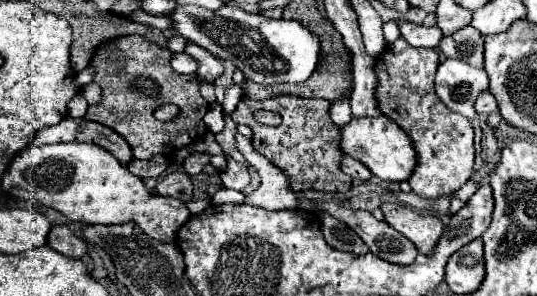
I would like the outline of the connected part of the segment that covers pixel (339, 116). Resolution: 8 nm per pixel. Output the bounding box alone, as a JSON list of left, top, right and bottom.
[330,97,352,127]

